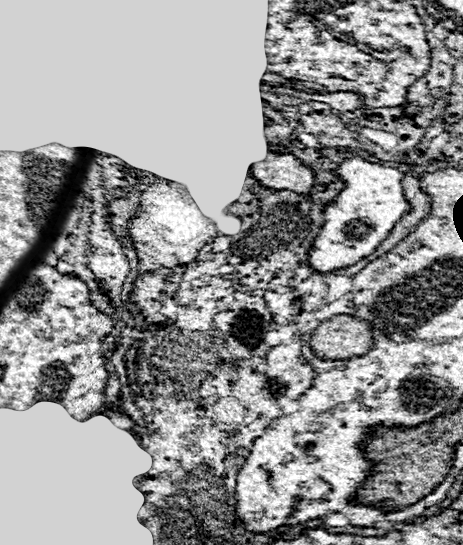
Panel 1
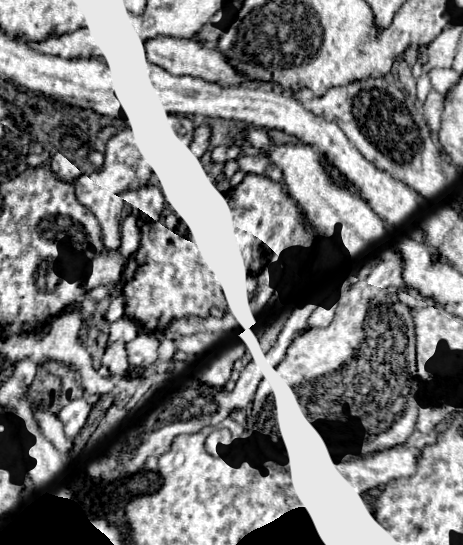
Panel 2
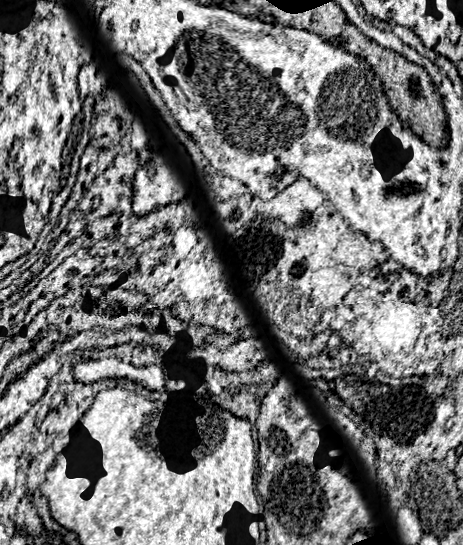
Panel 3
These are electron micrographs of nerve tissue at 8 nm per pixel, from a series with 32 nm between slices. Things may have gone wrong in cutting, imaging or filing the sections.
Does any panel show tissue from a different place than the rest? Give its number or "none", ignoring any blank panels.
2

